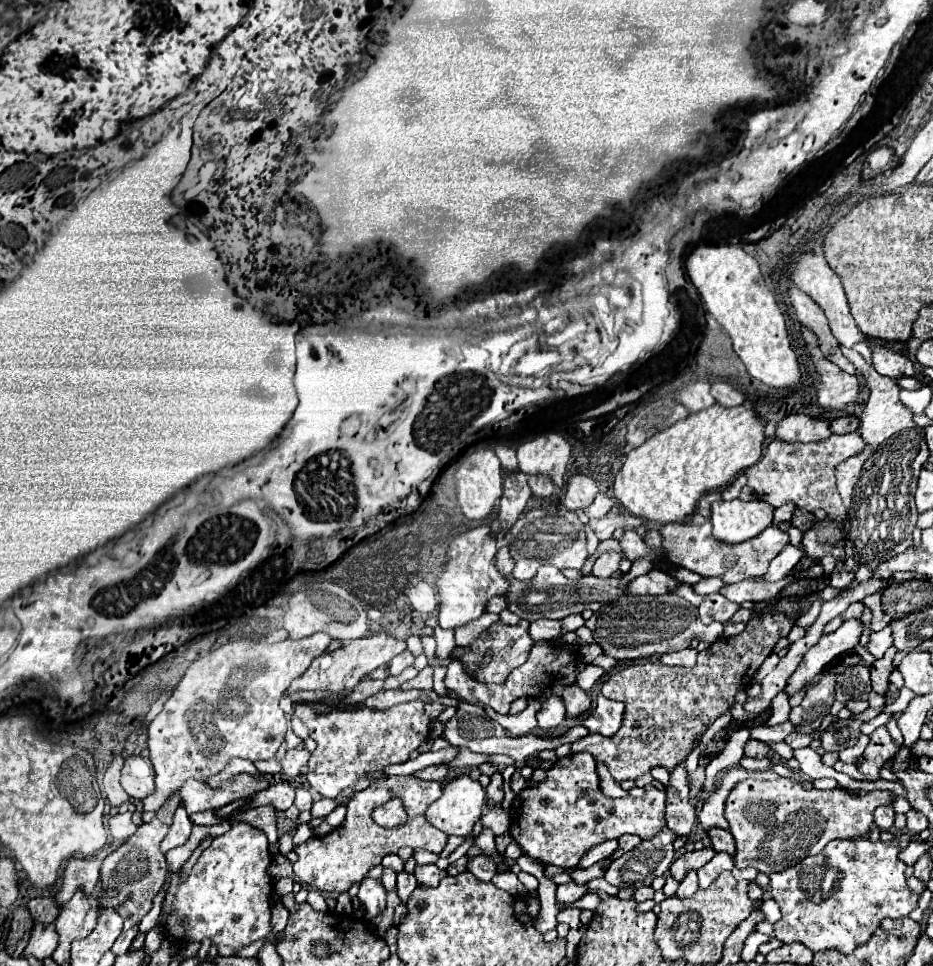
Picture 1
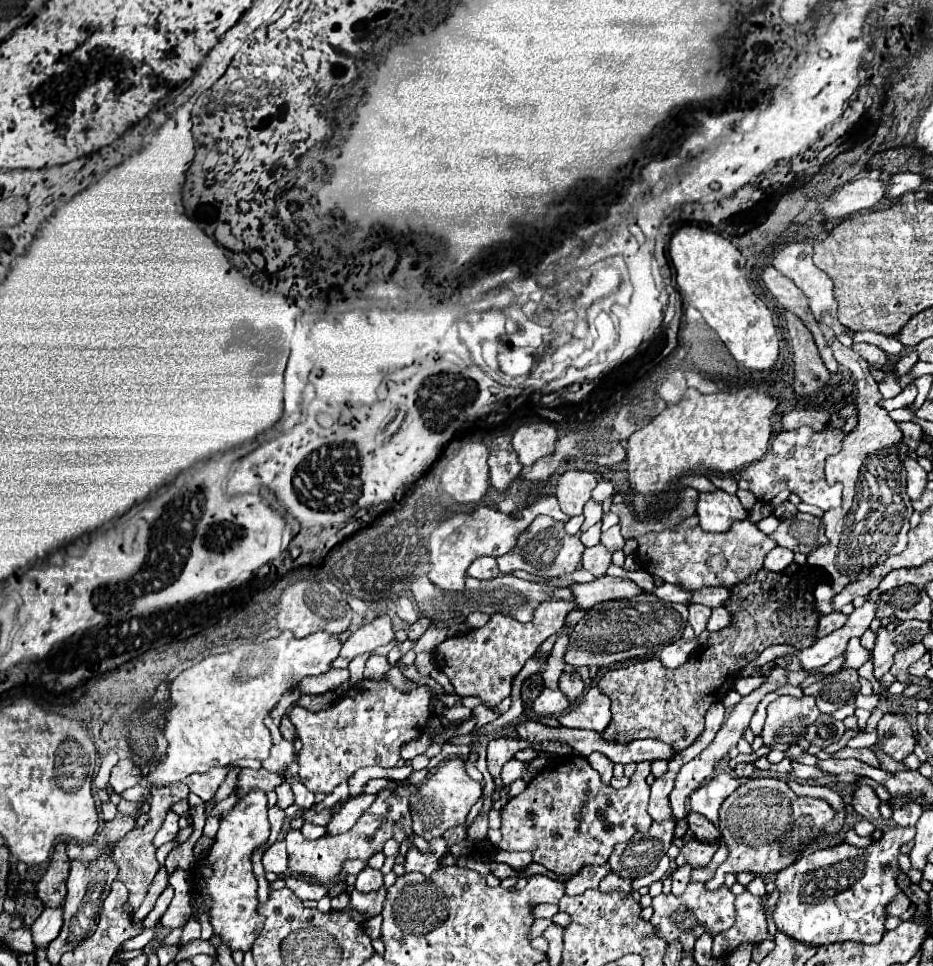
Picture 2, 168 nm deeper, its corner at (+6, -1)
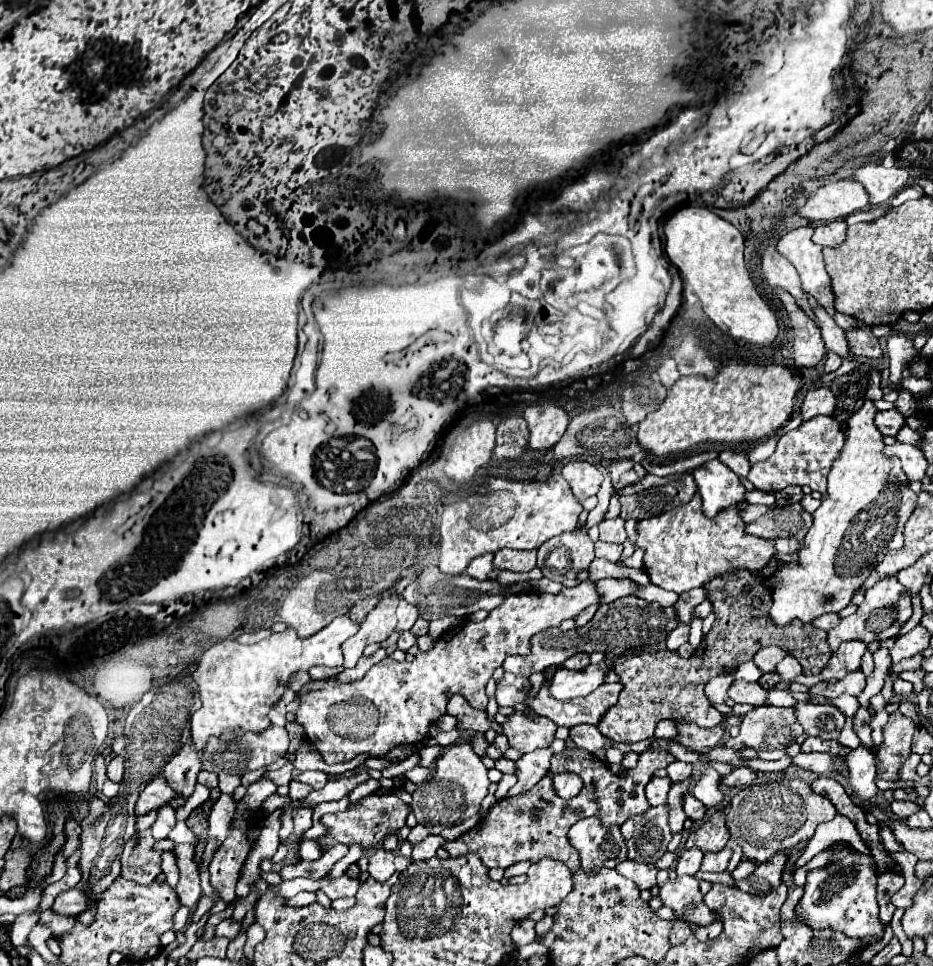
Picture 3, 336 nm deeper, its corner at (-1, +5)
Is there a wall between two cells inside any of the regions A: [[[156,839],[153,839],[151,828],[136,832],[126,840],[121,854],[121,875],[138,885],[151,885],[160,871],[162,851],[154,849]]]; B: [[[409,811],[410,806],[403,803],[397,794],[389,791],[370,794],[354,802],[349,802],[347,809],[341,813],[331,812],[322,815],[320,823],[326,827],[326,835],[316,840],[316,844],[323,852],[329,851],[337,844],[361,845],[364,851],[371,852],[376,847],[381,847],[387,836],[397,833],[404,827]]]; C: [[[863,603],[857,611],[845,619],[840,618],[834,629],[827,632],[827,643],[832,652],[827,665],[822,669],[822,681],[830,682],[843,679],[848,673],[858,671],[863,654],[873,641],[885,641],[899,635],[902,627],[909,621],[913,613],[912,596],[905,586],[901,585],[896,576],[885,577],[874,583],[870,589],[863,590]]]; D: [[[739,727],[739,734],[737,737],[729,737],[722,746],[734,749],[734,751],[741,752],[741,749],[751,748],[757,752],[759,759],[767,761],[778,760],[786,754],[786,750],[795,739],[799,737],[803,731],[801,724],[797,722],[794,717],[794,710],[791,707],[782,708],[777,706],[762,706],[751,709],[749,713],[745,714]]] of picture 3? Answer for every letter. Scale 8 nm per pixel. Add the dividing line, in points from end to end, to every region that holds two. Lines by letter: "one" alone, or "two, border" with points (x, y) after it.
A: one
B: one
C: two, border (866, 644), (862, 640), (849, 639), (841, 642), (832, 652)
D: one

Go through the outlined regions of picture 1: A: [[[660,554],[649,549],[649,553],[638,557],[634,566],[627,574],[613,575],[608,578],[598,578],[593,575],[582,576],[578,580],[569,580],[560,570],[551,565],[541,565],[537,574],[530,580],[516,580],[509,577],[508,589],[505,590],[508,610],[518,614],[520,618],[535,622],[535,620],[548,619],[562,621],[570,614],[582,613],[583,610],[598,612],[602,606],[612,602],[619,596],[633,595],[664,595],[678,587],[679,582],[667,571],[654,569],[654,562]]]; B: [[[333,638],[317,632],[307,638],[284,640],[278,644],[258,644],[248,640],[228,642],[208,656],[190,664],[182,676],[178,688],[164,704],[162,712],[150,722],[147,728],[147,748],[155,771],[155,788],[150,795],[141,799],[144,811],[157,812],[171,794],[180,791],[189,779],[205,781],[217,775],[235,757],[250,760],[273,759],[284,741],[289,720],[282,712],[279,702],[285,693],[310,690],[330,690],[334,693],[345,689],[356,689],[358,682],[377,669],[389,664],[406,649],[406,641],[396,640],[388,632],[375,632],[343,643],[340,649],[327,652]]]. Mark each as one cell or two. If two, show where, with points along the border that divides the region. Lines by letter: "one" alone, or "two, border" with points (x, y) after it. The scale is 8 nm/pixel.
A: two, border (653, 569), (632, 578), (622, 588), (625, 594)
B: two, border (326, 652), (324, 651), (316, 657), (289, 684), (286, 689), (287, 692)

